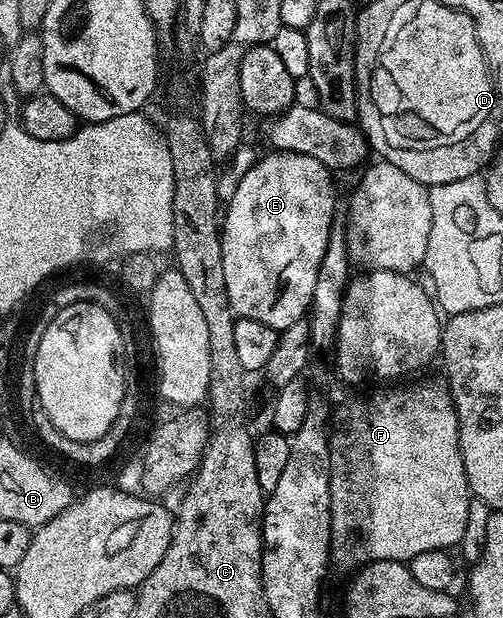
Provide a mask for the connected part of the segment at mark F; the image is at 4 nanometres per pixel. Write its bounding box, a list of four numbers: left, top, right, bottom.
[329,381,468,571]

